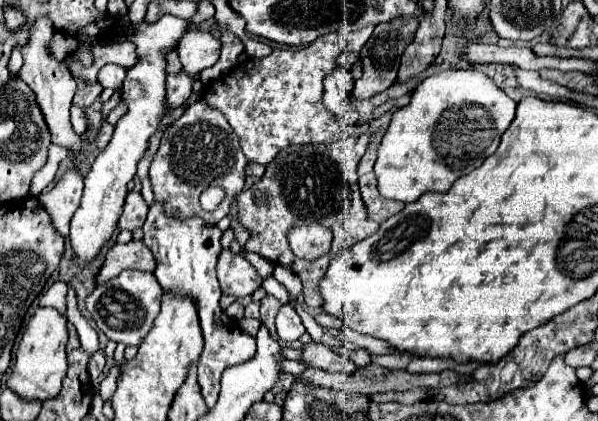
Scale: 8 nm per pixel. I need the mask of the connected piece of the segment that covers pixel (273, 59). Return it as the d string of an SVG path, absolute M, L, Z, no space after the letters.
M331 32L331 34L315 40L315 44L309 44L305 48L297 48L297 50L283 48L283 50L273 50L265 58L247 58L245 62L233 66L221 78L209 82L203 88L201 98L207 106L213 106L215 110L219 110L227 118L227 122L231 124L231 128L239 136L243 154L247 156L249 162L269 164L277 156L279 150L283 150L291 144L333 144L333 142L347 136L347 126L343 126L323 106L323 102L321 102L323 80L325 80L327 72L335 70L335 66L339 64L337 62L339 54L345 52L347 48L349 48L347 40L339 32Z

